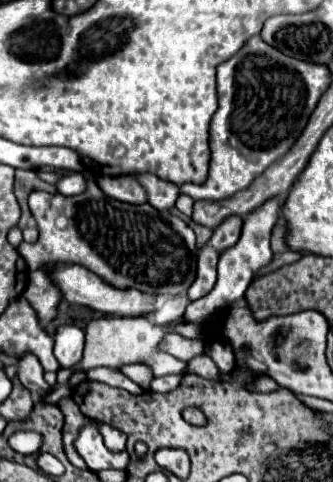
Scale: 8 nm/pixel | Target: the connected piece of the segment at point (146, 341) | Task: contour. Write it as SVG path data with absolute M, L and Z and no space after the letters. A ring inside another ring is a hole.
M101 316L101 318L93 318L87 322L85 328L85 352L83 352L83 360L69 368L69 370L59 370L57 372L57 386L51 392L53 402L59 402L61 398L69 396L69 388L65 386L65 382L69 380L69 376L75 370L91 370L97 366L109 366L109 368L121 368L123 364L147 364L153 368L155 377L161 377L169 374L177 374L187 366L183 361L165 354L159 350L159 342L169 332L176 332L186 338L204 340L205 336L202 332L203 323L181 323L173 326L155 326L153 322L149 322L147 318L119 318L119 316Z

